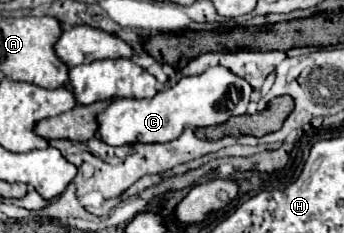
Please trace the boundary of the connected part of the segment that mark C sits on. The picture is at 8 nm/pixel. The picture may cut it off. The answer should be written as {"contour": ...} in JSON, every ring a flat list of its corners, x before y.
{"contour":[[211,67,203,75,183,77,175,87,159,91,153,99,115,99,97,117,97,135,103,143,119,147,131,143,167,143,177,139,187,127,223,125,227,119,243,115,253,89,225,67]]}

